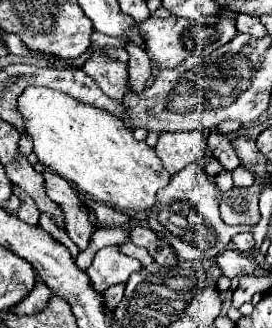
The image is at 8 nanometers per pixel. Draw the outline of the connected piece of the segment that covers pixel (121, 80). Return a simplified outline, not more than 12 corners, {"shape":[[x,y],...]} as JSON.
{"shape":[[102,49],[82,71],[108,97],[122,103],[128,89],[126,63],[112,61]]}

